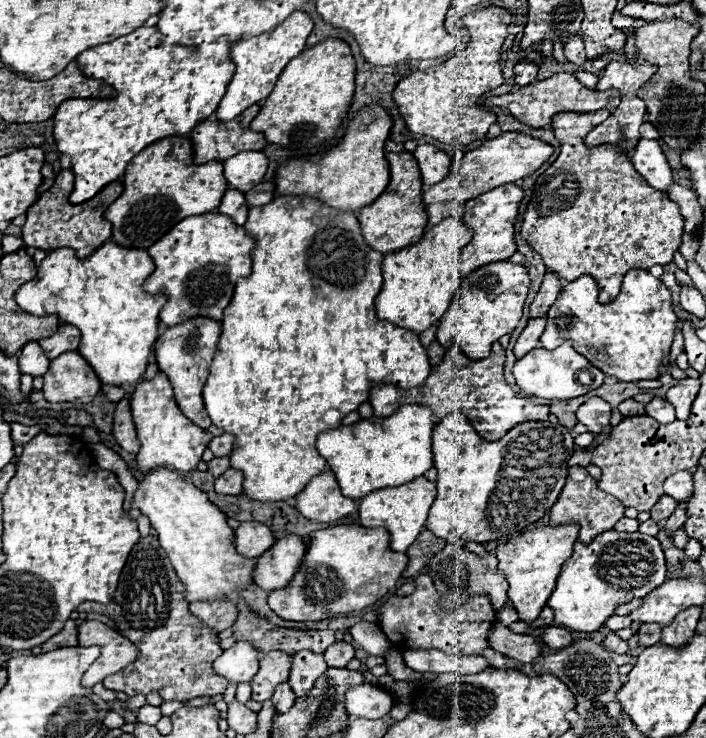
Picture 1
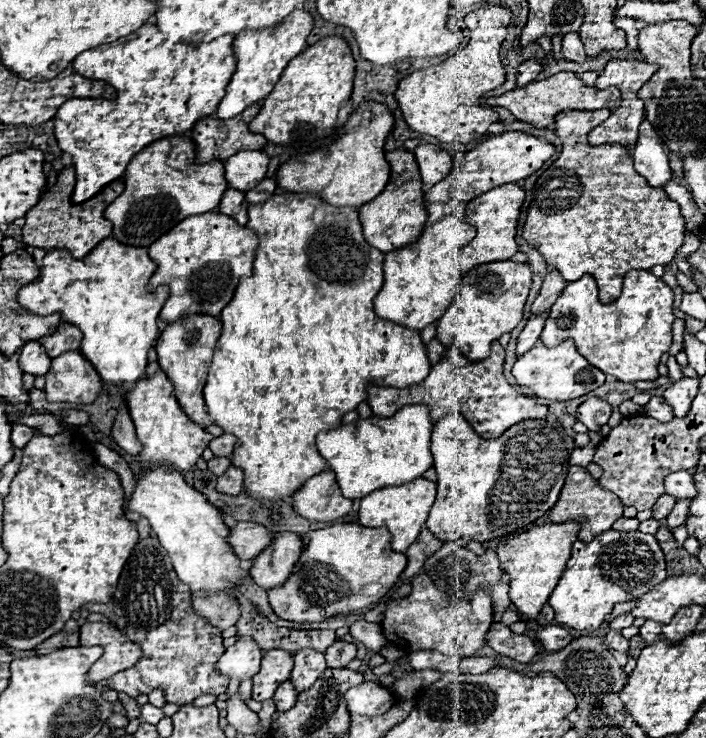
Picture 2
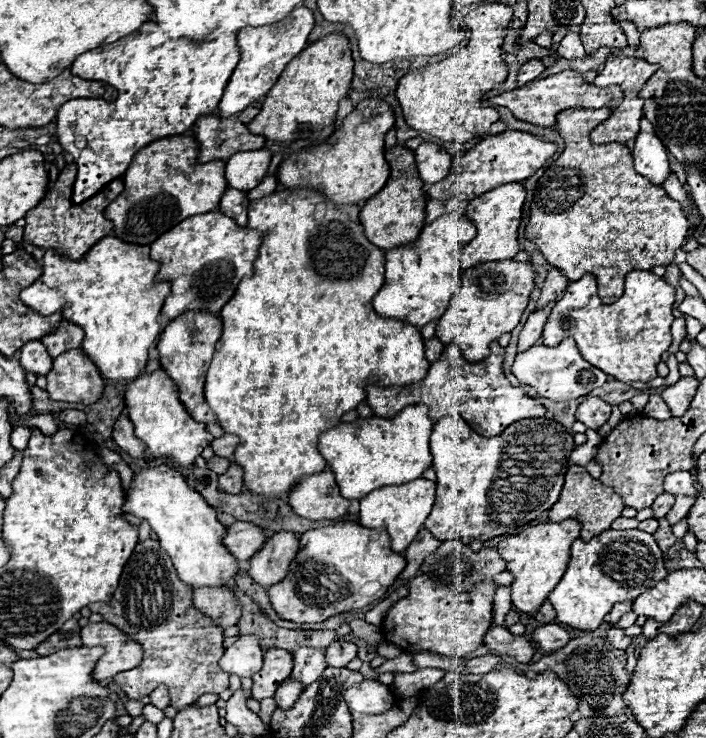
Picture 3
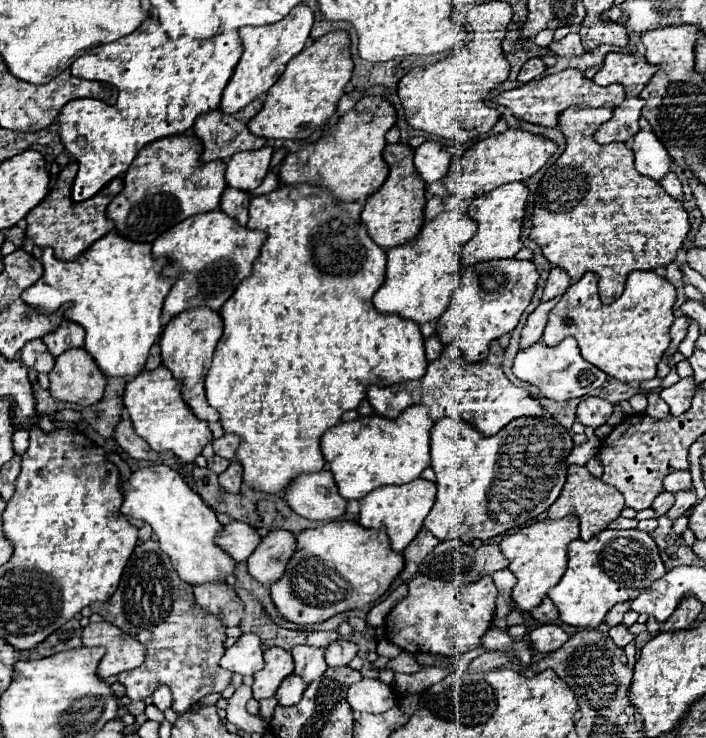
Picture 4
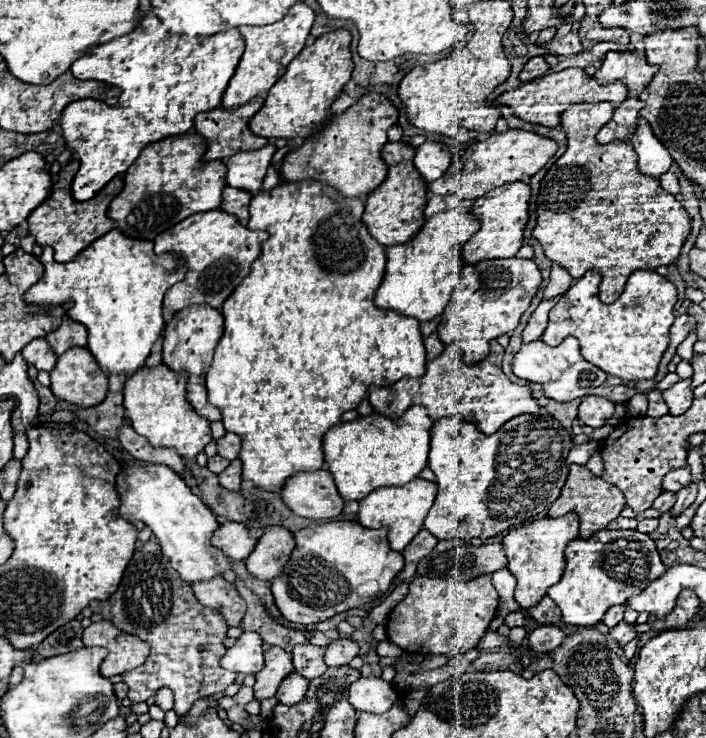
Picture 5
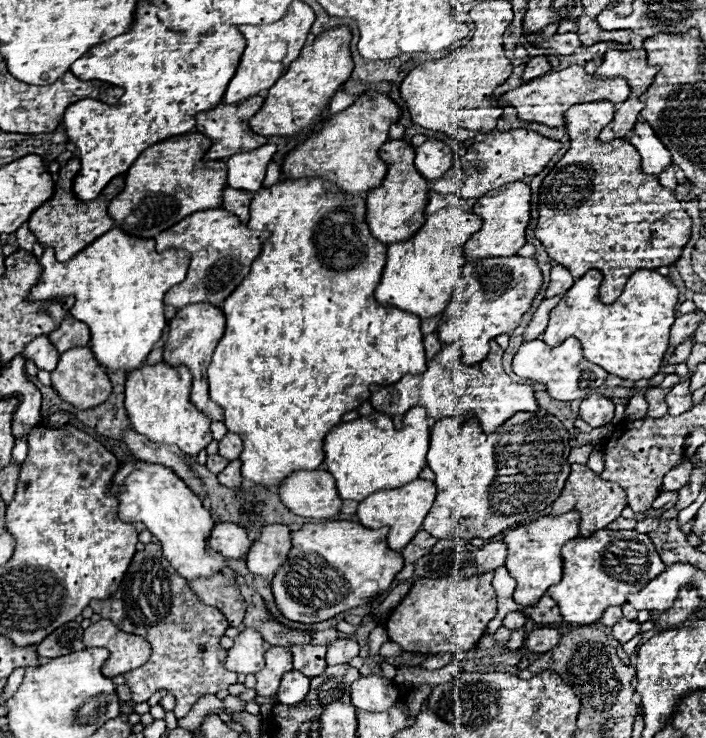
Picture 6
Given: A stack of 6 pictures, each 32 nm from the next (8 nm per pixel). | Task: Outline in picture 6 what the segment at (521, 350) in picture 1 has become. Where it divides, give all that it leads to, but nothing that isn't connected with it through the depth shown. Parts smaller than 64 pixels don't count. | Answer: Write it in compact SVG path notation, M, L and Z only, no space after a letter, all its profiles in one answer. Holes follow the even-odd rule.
M562 296L546 298L546 300L540 304L540 308L538 308L538 310L534 312L534 316L532 316L530 326L528 326L526 332L524 332L524 340L536 340L536 338L546 330L546 326L548 326L548 314L550 314L550 310L560 302L560 298L562 298Z

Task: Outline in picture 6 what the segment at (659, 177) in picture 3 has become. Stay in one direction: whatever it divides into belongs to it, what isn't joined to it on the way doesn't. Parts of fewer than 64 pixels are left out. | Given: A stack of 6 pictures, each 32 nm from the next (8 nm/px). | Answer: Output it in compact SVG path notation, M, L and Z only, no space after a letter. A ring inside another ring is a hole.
M638 122L632 130L630 144L642 156L642 172L646 174L660 174L666 166L670 166L670 152L662 146L660 138L654 134L652 126L646 122Z

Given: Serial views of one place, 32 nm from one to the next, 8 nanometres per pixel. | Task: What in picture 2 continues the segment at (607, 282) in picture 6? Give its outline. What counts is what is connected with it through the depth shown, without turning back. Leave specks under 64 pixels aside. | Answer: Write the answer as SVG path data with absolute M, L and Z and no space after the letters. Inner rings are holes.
M608 108L600 110L566 110L556 116L554 128L564 148L560 158L538 178L534 188L534 200L530 202L528 218L522 238L534 244L544 256L548 266L558 270L568 282L592 274L600 288L600 302L614 302L622 292L622 282L630 270L650 270L652 266L666 266L674 260L676 250L684 242L686 220L680 214L680 206L668 198L664 190L654 190L634 170L629 151L620 144L590 146L586 142L590 130L610 116Z

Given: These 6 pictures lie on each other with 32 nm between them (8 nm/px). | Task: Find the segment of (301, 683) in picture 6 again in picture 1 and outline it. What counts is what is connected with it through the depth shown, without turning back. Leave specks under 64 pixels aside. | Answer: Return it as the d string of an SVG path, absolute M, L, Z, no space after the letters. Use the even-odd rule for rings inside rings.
M284 682L282 686L278 686L276 690L274 690L274 696L272 696L272 702L274 702L274 706L276 706L276 712L286 712L286 710L290 710L292 706L294 706L294 692L290 690L290 684L288 682Z

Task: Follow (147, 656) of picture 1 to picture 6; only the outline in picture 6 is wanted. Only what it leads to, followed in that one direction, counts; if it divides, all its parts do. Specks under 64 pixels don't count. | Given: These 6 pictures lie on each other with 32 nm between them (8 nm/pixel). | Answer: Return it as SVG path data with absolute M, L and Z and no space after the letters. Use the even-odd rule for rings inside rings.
M150 542L144 552L136 552L120 588L108 600L90 600L90 608L102 618L112 620L120 630L146 638L152 644L152 658L146 666L140 666L128 674L124 674L126 684L132 690L132 702L146 702L156 690L170 690L176 696L176 718L184 718L192 706L206 694L218 694L236 684L234 672L226 670L222 662L226 660L226 652L220 648L220 638L228 628L228 622L220 610L202 604L202 600L188 588L188 582L166 562L162 550L156 542Z

